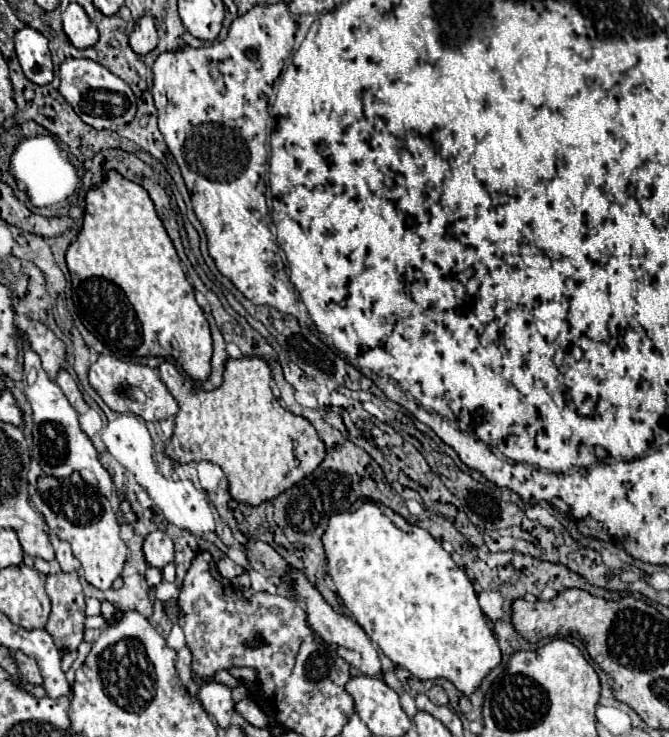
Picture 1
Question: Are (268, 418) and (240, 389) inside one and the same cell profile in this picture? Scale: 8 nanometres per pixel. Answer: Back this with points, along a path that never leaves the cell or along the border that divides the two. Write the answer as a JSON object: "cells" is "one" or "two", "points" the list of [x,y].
{"cells":"one","points":[[247,409]]}

